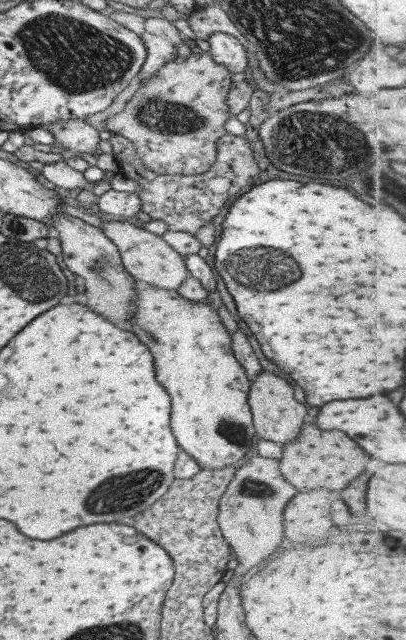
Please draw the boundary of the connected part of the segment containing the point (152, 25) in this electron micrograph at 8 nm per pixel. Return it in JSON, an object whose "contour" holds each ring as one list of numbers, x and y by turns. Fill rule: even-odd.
{"contour":[[149,17,143,22,144,32,139,36,145,46,146,58,138,74,139,84,153,74,169,60,177,56,174,46,183,42,172,22,164,17]]}

